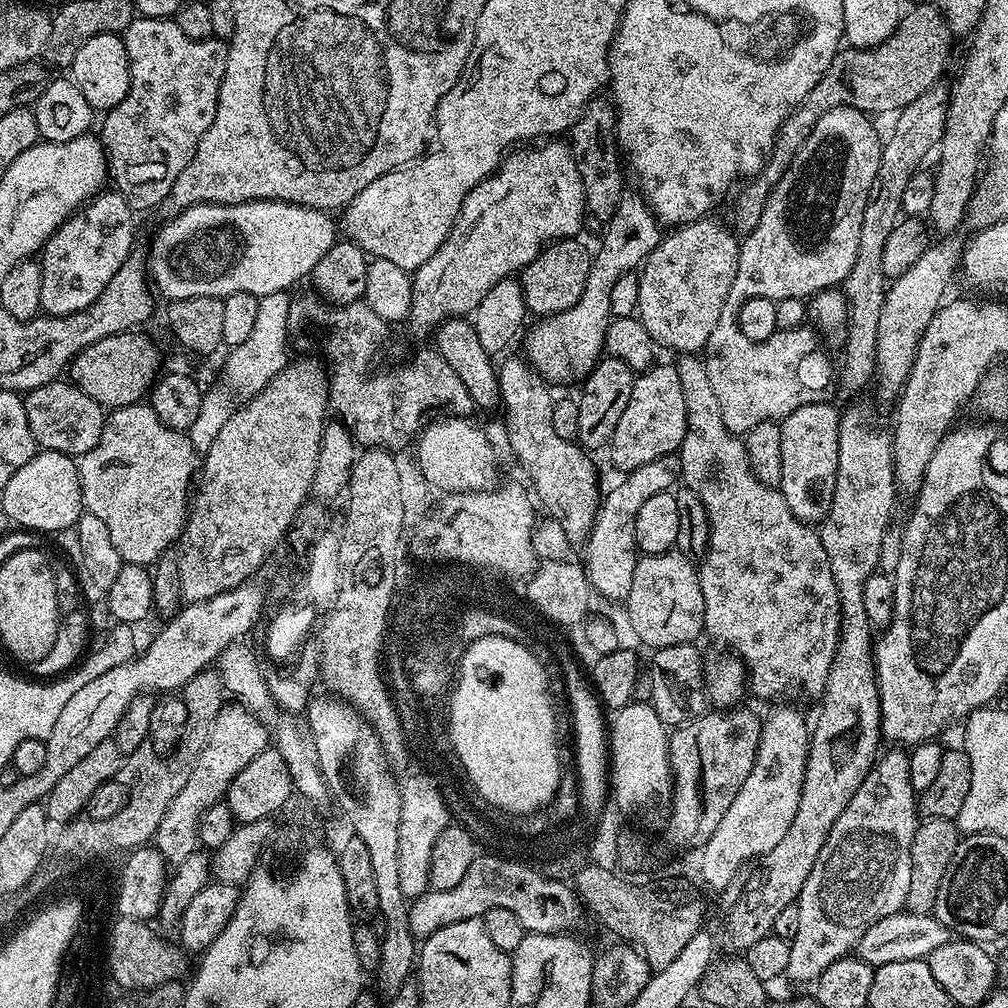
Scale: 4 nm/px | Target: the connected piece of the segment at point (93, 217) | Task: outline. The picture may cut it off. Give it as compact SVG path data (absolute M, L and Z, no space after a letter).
M101 190L75 212L69 220L44 244L38 263L42 270L42 302L41 309L49 316L69 316L83 308L89 308L106 290L106 286L118 274L118 270L128 261L134 251L132 243L136 240L136 220L134 209L128 205L126 198L115 190Z

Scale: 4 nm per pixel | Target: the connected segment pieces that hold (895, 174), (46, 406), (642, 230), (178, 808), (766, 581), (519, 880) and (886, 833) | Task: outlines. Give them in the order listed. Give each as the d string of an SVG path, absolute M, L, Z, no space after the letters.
M937 86L928 92L922 94L922 98L914 98L914 102L910 102L910 106L901 108L895 113L892 124L892 133L886 136L880 149L880 165L878 166L878 174L872 183L872 189L868 192L868 201L866 202L866 210L862 210L862 234L858 242L858 254L854 266L850 270L850 274L845 278L842 285L844 298L848 302L848 322L846 325L846 333L848 337L844 340L844 352L848 357L844 360L844 369L838 372L838 396L851 401L859 388L864 388L873 381L876 376L876 354L878 350L878 314L882 312L884 305L884 293L886 291L886 277L882 270L882 250L886 250L886 238L890 238L890 234L897 226L901 219L903 206L903 194L905 193L906 184L910 182L911 176L918 171L918 166L928 155L933 155L934 149L939 145L944 127L946 126L946 118L948 117L948 102L950 92L947 87Z
M57 378L51 384L30 390L23 397L26 422L30 422L30 434L37 449L79 458L98 446L98 438L102 438L104 429L106 409L94 402L90 394L82 394L82 390L75 384L63 384L62 381L63 379Z
M636 190L625 191L618 210L606 221L608 245L595 253L590 278L582 298L570 310L564 312L564 340L548 340L548 368L544 377L549 385L572 384L575 380L584 382L604 352L604 335L610 310L610 290L622 274L636 272L643 265L644 259L658 247L662 239L662 225L652 213L643 195Z
M239 702L225 703L224 708L218 710L210 726L210 734L206 734L206 746L202 746L198 762L194 762L194 770L190 770L190 778L186 778L186 786L178 790L162 822L158 822L154 848L165 865L175 866L186 862L186 858L198 850L198 822L202 822L202 814L227 797L230 782L238 778L238 770L243 770L252 759L262 754L262 750L269 748L270 728L264 724L267 723L261 717L255 716Z
M684 354L679 357L680 361L675 361L674 366L678 370L678 382L682 382L682 396L686 398L686 434L682 438L682 446L680 447L678 453L679 459L679 475L682 477L683 487L688 488L694 494L698 494L698 498L702 498L702 506L706 506L706 514L710 518L710 542L708 543L708 553L705 554L704 559L699 561L698 571L700 574L700 585L702 586L702 602L704 603L704 632L707 635L712 635L714 639L717 640L720 644L725 644L728 647L727 651L735 655L736 659L740 660L744 666L746 673L746 684L747 687L752 690L753 694L757 696L760 700L776 700L772 702L780 702L783 696L786 696L787 701L796 702L796 699L799 696L812 696L812 698L819 698L820 695L824 693L824 687L826 686L827 676L830 674L831 664L834 662L834 656L836 652L836 647L839 646L839 636L840 636L840 606L839 606L839 596L838 589L834 584L834 577L830 572L830 562L826 556L825 550L823 550L822 542L820 541L819 531L811 523L805 522L798 519L796 515L790 510L790 506L786 502L786 498L779 490L779 487L769 486L763 484L757 478L753 472L750 462L748 461L748 455L744 449L743 439L737 433L731 432L730 429L726 426L726 422L722 422L722 406L718 406L718 397L714 394L714 386L710 386L710 374L706 374L706 366L704 365L703 359L696 354Z
M484 852L478 854L466 870L466 875L450 890L429 889L415 897L408 909L408 918L413 936L424 940L446 925L462 920L481 919L492 909L511 910L514 918L522 922L525 933L560 934L571 924L580 920L582 903L568 884L551 881L548 875L538 869L519 865L518 859L503 860L500 854Z
M904 750L885 751L866 774L862 786L850 798L846 810L834 822L806 886L796 912L796 933L790 936L790 966L787 979L798 983L815 982L830 966L830 962L841 960L855 949L856 943L866 934L874 922L901 911L906 905L906 890L910 890L910 842L914 842L914 830L918 823L918 793L910 786L910 762Z

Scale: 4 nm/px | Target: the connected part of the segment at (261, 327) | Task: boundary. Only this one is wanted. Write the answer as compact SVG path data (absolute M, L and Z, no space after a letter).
M275 292L260 297L258 302L258 318L246 342L242 346L231 349L224 360L224 384L232 392L240 392L243 388L262 389L268 384L274 374L290 363L288 348L290 337L288 334L288 311L290 310L290 296L288 292Z

